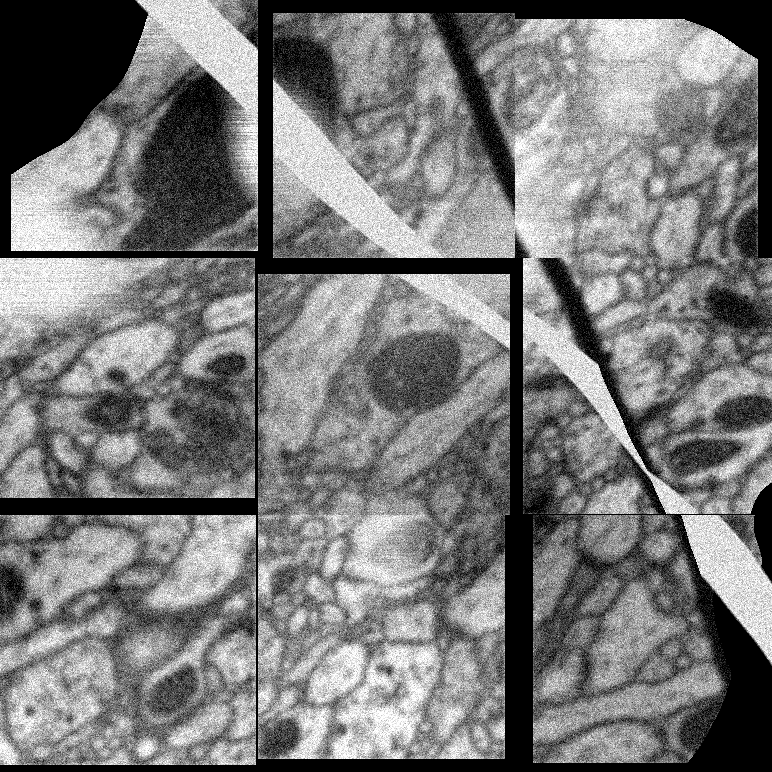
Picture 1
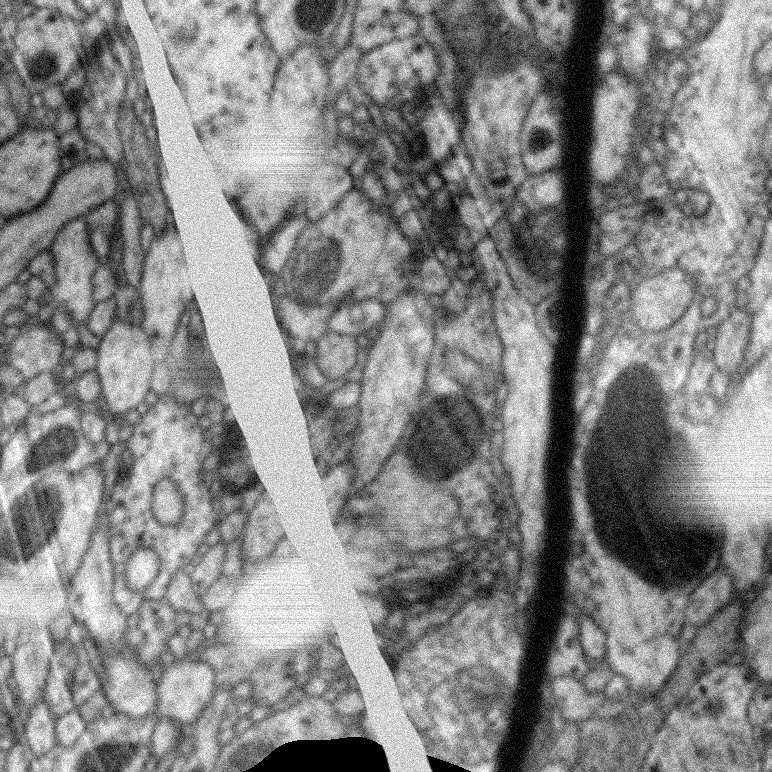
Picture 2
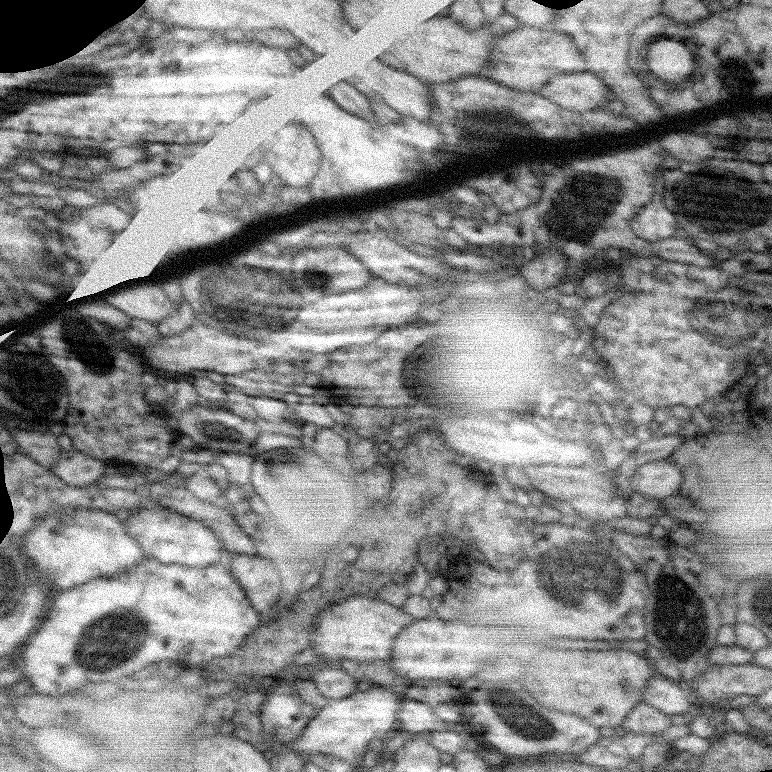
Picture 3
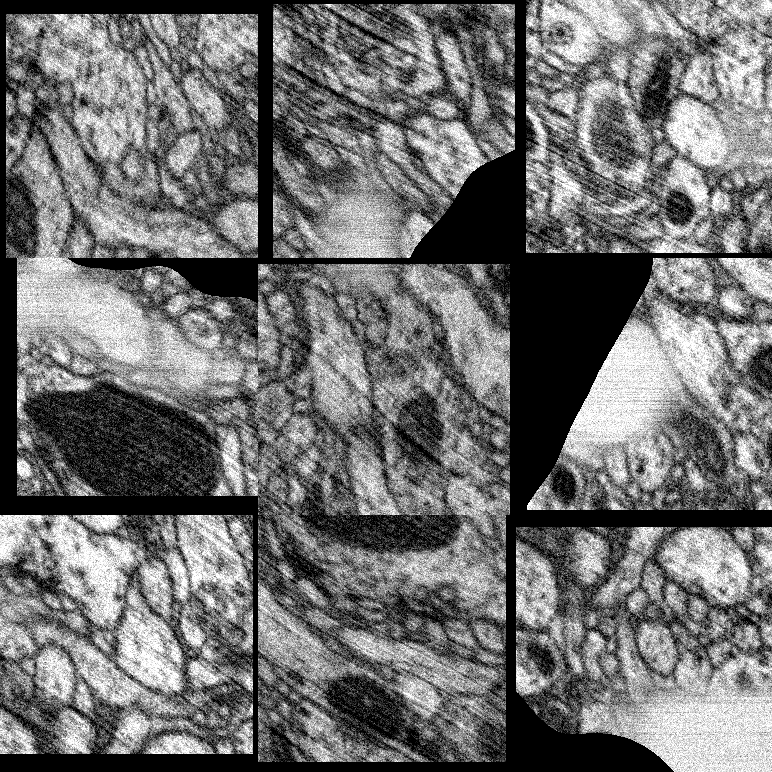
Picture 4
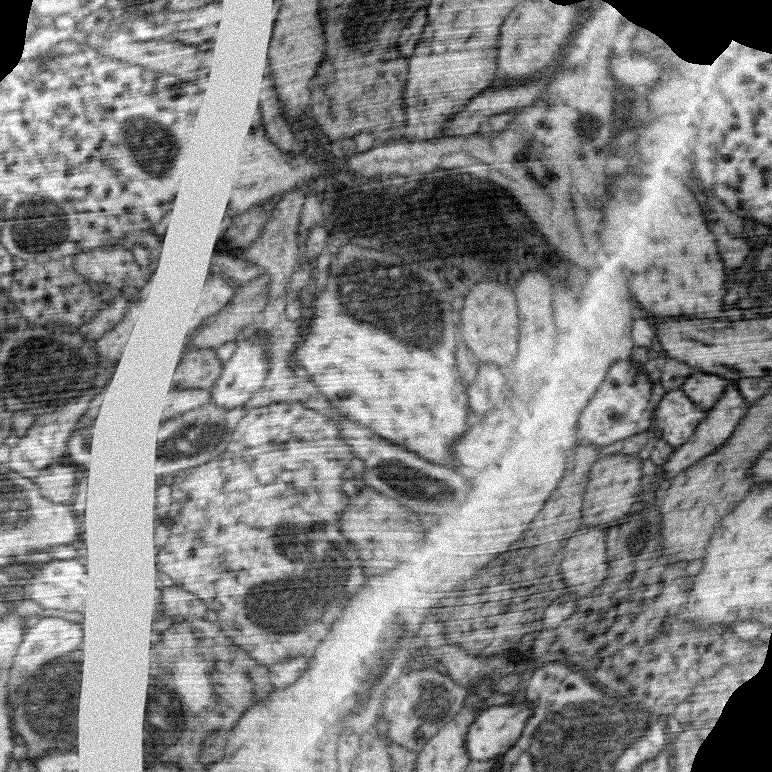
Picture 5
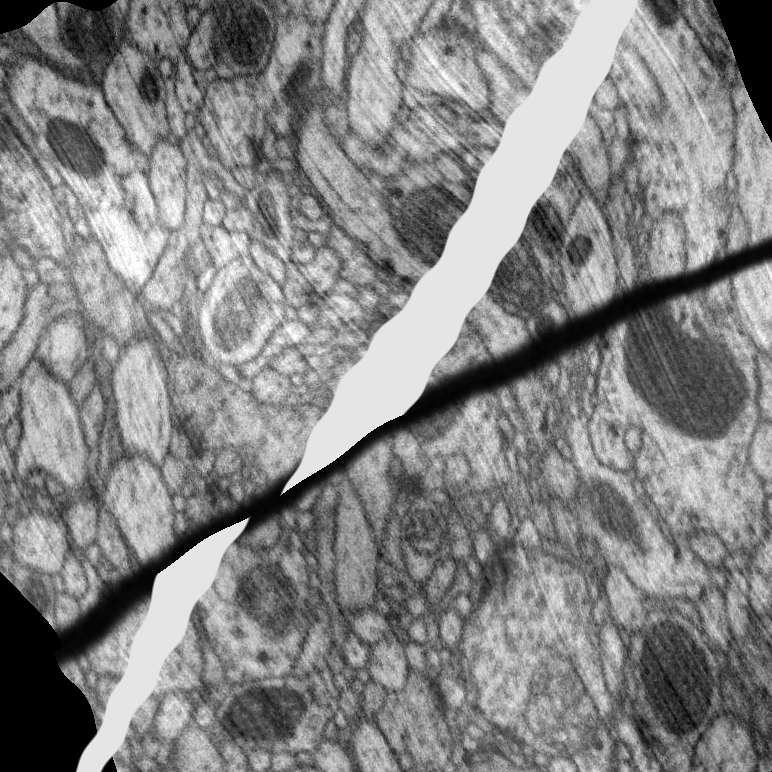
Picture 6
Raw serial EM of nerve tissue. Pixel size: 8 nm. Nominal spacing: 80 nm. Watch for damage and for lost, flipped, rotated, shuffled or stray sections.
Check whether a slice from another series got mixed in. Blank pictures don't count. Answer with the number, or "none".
5

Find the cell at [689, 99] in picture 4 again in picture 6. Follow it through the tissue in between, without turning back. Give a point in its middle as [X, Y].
[590, 270]

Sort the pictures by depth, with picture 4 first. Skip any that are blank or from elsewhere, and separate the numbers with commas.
4, 2, 1, 6, 3

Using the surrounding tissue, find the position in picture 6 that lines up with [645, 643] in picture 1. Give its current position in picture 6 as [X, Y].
[33, 424]

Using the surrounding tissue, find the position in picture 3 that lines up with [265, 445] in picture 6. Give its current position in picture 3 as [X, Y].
[426, 501]

